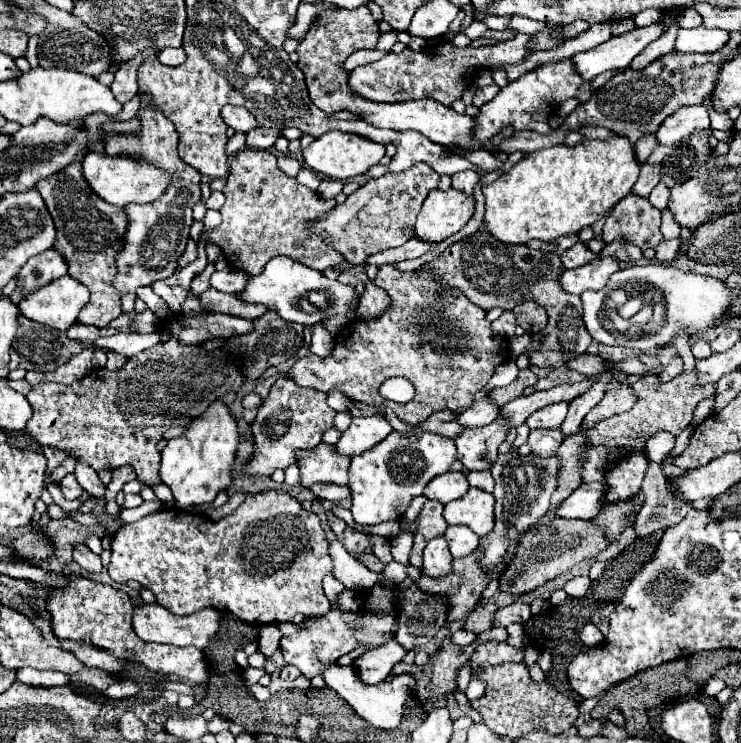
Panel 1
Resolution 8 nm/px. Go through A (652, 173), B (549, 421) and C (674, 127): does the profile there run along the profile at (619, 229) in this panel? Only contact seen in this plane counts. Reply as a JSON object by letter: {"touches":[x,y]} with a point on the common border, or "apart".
{"A":{"touches":[638,194]},"B":"apart","C":"apart"}

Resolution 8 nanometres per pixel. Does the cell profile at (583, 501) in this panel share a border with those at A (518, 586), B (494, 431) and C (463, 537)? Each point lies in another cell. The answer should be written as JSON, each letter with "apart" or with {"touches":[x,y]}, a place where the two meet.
{"A":{"touches":[573,518]},"B":"apart","C":"apart"}

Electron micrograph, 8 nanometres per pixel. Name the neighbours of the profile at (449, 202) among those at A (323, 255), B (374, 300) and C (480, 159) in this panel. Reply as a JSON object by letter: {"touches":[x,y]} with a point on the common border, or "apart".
{"A":"apart","B":"apart","C":"apart"}

